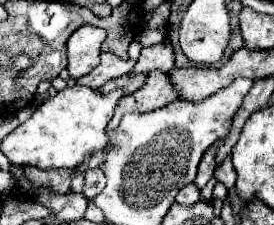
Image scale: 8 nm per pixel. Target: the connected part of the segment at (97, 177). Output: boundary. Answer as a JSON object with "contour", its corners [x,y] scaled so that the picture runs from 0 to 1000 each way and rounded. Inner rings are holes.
{"contour":[[[321,751],[307,769],[307,867],[321,884],[343,884],[380,840],[380,804],[387,804],[387,787],[380,787],[372,751]]]}

